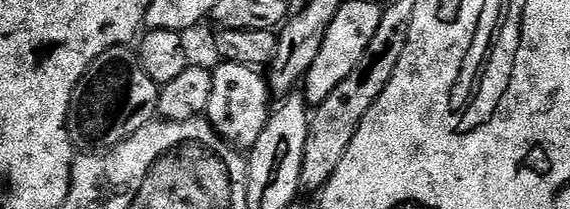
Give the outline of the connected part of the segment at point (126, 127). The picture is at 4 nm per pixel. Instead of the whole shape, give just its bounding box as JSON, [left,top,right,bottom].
[69,47,159,151]

